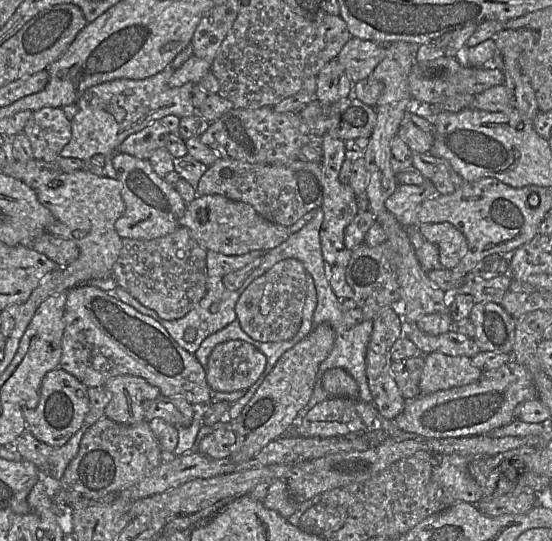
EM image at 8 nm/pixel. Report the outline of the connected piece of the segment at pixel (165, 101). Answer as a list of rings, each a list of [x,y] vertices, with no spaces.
[[[167,66],[145,79],[117,79],[88,88],[76,103],[78,112],[71,120],[72,137],[60,156],[78,158],[85,162],[94,155],[102,154],[106,157],[103,167],[105,176],[118,179],[112,159],[128,136],[167,115],[183,118],[197,112],[191,101],[191,90],[195,83],[187,82],[180,87],[169,87],[168,81],[175,70]]]

